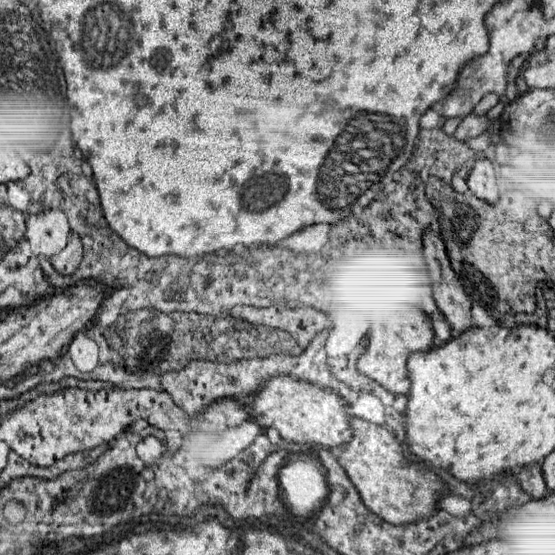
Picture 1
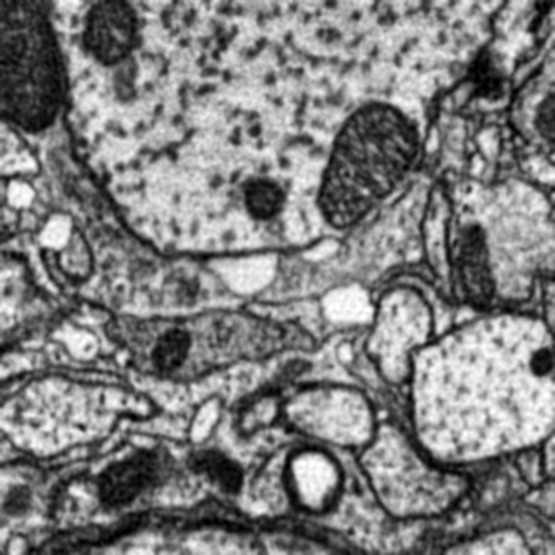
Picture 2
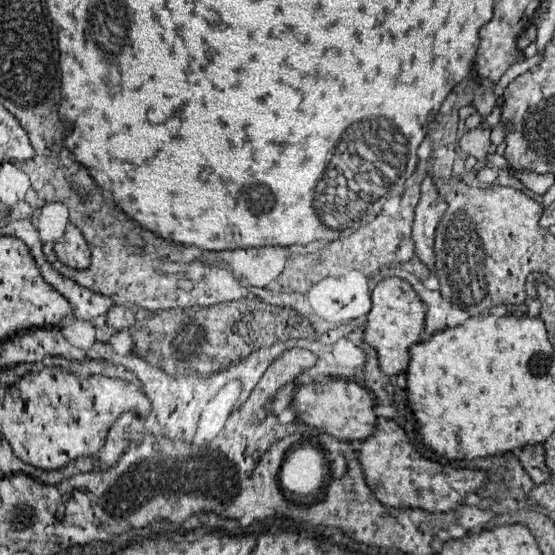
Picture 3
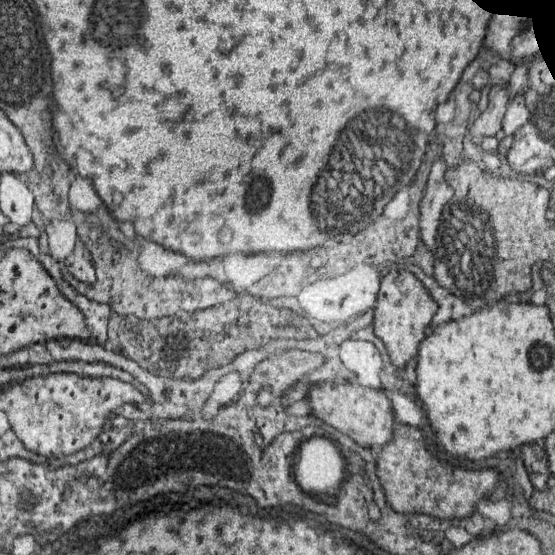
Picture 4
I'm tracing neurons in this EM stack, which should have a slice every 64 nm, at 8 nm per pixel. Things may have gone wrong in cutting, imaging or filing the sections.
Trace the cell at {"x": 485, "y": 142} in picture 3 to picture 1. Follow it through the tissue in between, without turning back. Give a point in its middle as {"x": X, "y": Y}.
{"x": 482, "y": 183}

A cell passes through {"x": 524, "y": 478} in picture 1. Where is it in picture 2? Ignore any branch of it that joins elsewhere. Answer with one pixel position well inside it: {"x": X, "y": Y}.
{"x": 530, "y": 462}

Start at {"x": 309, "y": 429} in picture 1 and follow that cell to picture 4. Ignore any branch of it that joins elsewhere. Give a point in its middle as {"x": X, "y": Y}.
{"x": 367, "y": 416}

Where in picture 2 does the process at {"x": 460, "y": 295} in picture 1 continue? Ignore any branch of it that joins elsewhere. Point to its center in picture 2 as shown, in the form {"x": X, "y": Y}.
{"x": 440, "y": 211}

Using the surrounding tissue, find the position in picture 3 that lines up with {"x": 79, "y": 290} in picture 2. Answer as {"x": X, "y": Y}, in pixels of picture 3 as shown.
{"x": 73, "y": 277}

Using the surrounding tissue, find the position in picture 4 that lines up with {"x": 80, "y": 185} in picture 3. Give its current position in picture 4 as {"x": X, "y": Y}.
{"x": 84, "y": 198}

